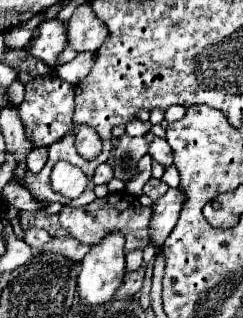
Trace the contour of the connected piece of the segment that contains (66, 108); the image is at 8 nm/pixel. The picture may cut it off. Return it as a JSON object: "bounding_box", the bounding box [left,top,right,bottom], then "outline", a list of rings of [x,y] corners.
{"bounding_box":[18,76,74,146],"outline":[[[36,76],[26,84],[24,102],[18,106],[20,118],[24,122],[28,138],[36,146],[50,146],[72,128],[74,114],[74,84],[68,84],[56,76]]]}

